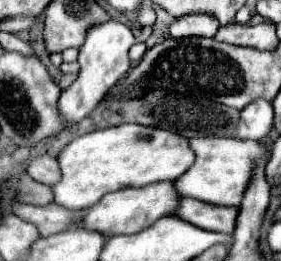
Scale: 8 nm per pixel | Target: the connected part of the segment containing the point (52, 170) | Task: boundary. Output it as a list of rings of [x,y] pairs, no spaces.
[[[38,156],[28,164],[28,174],[42,184],[56,184],[60,180],[60,166],[58,160],[52,156]]]

